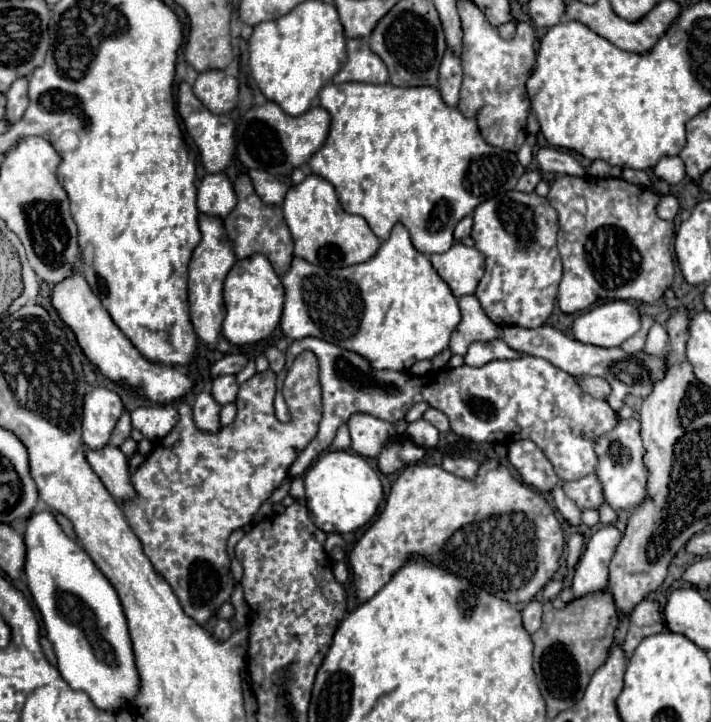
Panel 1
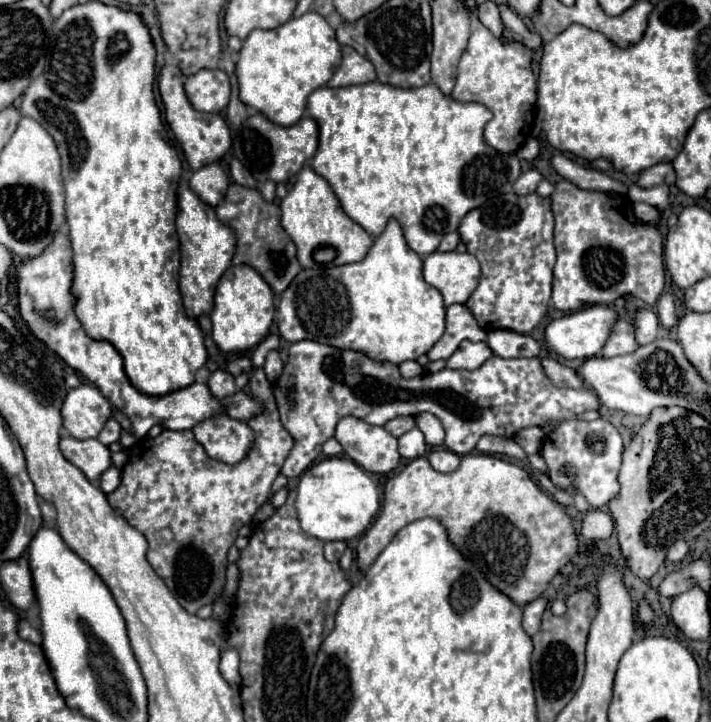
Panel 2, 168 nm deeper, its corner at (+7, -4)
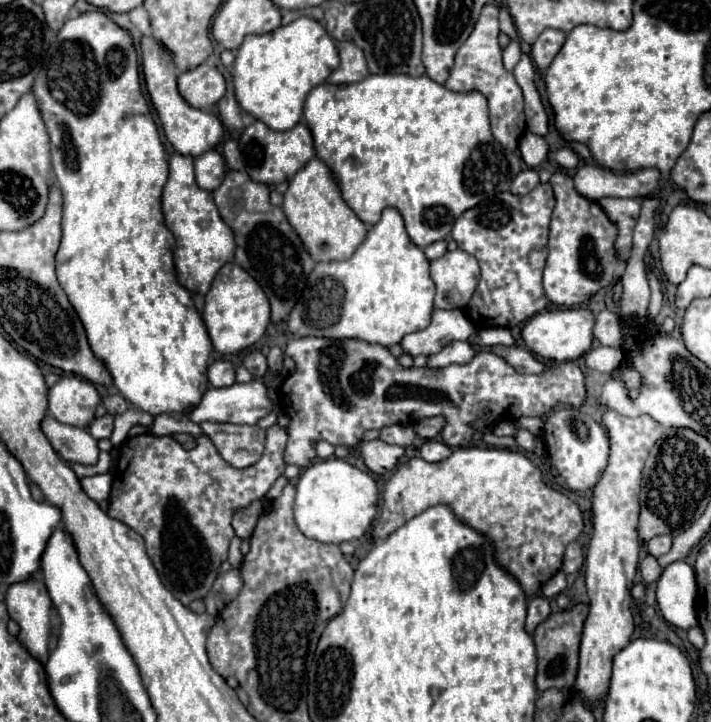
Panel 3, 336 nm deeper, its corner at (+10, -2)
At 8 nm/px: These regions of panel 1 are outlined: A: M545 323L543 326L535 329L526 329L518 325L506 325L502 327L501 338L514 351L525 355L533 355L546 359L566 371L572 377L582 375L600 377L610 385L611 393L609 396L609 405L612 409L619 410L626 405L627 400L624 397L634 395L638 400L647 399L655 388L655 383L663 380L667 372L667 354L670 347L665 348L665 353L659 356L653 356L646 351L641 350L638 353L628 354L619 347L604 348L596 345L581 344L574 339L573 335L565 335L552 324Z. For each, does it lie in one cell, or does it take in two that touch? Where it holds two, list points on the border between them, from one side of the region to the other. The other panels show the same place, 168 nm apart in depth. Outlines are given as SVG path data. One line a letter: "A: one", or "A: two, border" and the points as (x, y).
A: one

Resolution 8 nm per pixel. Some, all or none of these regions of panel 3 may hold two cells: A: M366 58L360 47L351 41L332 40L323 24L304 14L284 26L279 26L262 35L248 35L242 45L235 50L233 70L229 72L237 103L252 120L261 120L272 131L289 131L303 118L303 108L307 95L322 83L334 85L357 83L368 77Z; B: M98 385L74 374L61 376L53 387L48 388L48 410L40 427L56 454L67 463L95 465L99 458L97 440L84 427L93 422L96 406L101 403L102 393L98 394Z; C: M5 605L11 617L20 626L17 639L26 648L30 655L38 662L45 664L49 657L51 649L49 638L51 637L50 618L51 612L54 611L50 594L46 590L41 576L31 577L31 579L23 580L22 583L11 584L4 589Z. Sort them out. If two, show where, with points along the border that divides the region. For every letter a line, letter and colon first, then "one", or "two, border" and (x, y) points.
A: two, border (335, 42), (339, 62), (337, 67), (327, 77), (327, 81)
B: two, border (47, 414), (51, 414), (65, 424), (83, 428)
C: one

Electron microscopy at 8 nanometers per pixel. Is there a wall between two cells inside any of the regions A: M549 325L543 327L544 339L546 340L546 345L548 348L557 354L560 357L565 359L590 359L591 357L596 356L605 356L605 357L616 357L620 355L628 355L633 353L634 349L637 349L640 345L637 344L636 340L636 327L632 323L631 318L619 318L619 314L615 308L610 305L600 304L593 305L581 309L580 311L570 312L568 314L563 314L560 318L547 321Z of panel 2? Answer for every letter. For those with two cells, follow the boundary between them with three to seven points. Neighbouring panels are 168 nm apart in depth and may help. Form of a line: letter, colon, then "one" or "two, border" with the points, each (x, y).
A: two, border (618, 317), (613, 323), (612, 331), (602, 347), (601, 354)

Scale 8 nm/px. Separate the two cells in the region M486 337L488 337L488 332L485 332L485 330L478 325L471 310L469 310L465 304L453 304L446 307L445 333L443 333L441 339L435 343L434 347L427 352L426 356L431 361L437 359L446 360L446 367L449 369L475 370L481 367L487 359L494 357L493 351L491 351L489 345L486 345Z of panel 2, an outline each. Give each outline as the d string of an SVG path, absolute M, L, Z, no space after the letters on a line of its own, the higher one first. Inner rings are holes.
M453 304L446 307L445 333L426 356L431 361L447 360L459 348L462 341L486 342L486 337L488 332L478 325L471 310L465 304Z
M462 341L455 353L446 361L446 367L455 370L475 370L487 359L494 357L493 351L486 342Z

